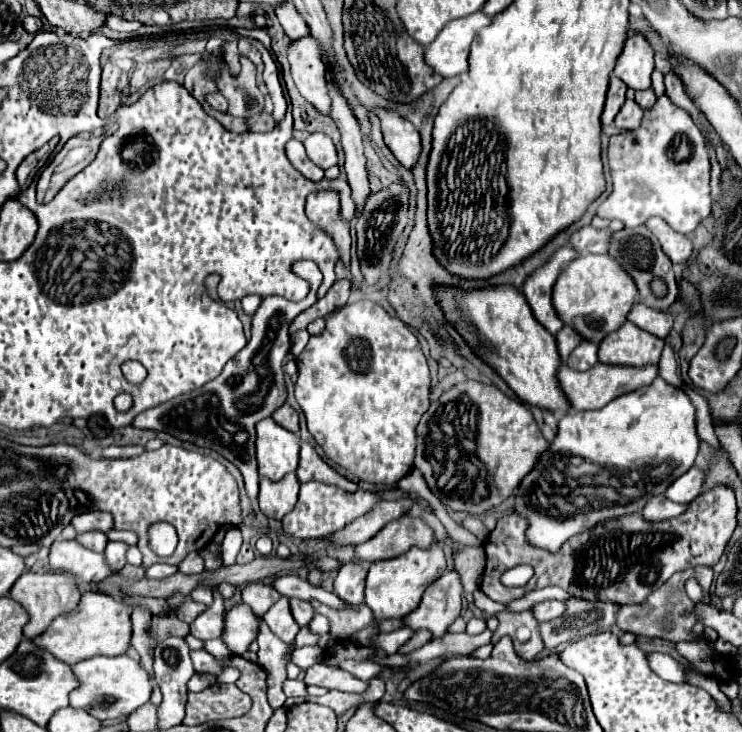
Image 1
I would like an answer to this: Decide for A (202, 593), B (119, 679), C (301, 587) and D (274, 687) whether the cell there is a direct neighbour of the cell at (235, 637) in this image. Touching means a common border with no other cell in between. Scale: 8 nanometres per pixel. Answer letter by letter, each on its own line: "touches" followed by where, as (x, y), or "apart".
A: apart
B: apart
C: apart
D: touches (258, 630)

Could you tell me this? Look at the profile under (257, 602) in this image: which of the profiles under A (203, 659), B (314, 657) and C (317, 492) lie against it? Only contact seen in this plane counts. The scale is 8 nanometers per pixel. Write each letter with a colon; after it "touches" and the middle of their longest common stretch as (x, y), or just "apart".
A: apart
B: apart
C: apart

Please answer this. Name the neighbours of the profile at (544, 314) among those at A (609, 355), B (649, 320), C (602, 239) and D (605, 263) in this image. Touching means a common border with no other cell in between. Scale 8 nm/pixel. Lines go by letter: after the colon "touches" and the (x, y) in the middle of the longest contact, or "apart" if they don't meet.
A: apart
B: apart
C: touches (574, 249)
D: touches (552, 292)

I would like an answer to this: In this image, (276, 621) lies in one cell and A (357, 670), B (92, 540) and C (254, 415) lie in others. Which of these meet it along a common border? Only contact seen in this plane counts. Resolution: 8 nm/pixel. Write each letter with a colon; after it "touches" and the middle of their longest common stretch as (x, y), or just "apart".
A: apart
B: apart
C: apart

